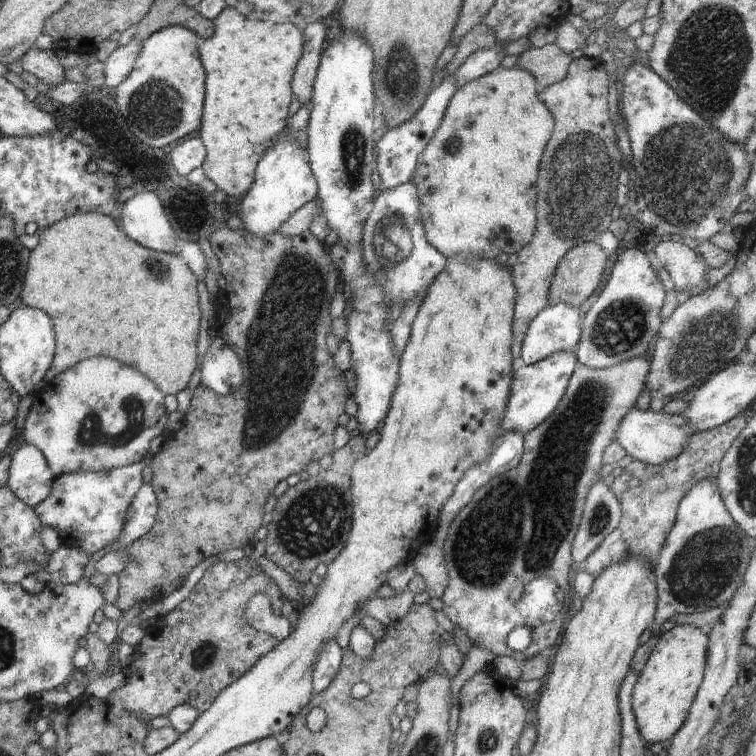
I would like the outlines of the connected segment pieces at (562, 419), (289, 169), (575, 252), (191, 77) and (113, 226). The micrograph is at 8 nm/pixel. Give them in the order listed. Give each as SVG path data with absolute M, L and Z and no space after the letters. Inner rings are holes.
M650 351L635 356L633 359L625 360L624 362L610 365L605 369L591 369L578 363L576 370L570 376L568 386L564 391L564 396L558 406L554 409L554 412L550 414L549 418L545 422L541 422L536 428L523 434L524 439L524 452L520 462L508 472L494 477L487 485L482 485L471 498L471 502L464 508L457 512L455 519L452 521L450 528L445 538L445 543L442 546L444 553L445 565L449 574L448 584L445 593L441 596L443 602L443 612L452 621L452 624L459 626L466 632L468 638L474 645L482 648L488 648L495 656L510 656L516 660L526 660L531 656L537 654L548 654L551 649L555 649L560 641L560 638L564 632L564 626L566 625L569 612L560 612L554 620L550 622L530 622L523 613L521 606L521 596L526 584L534 579L540 577L548 577L552 579L566 594L573 590L572 577L576 568L576 564L571 555L571 546L578 530L581 516L583 513L583 506L586 500L586 495L591 486L594 486L596 482L601 480L600 470L603 464L603 454L605 448L615 439L615 432L617 431L620 421L627 415L627 412L635 407L638 396L643 392L646 387L646 380L649 373L649 358ZM518 626L526 626L531 632L531 642L529 646L523 651L514 651L510 649L506 644L506 638L512 630L518 628Z
M284 130L256 165L252 186L242 200L242 209L238 212L243 228L248 234L262 239L276 232L299 208L317 196L317 182L309 165L307 149Z
M598 241L582 242L566 252L558 263L551 282L549 306L562 303L571 307L580 307L585 300L588 300L594 294L594 290L600 286L602 272L608 262L608 253L602 249Z
M180 25L164 27L142 42L134 68L115 87L115 101L122 118L136 138L164 148L184 136L198 132L206 98L205 70L198 52L197 34Z
M97 212L76 213L53 224L42 233L38 246L29 254L29 265L23 289L21 290L21 299L24 305L46 312L50 316L50 320L52 320L56 339L55 355L44 379L47 382L52 380L57 374L63 373L66 368L72 368L76 362L80 362L84 358L110 356L110 358L116 358L116 360L120 360L120 362L139 370L142 375L147 376L156 384L165 395L179 393L188 386L190 376L196 370L198 362L197 344L201 314L198 307L197 282L195 274L180 255L171 255L142 248L140 244L130 240L130 237L122 230L119 223L108 215ZM158 260L160 260L160 264L164 264L164 272L160 272L160 274L158 274Z

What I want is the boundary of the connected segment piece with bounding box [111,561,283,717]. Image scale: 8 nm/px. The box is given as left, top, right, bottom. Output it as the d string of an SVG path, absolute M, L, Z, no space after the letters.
M224 561L208 567L184 601L144 628L142 644L136 647L137 660L124 671L128 683L111 693L122 700L128 713L167 716L178 705L190 705L203 713L222 689L246 674L279 643L248 623L247 602L258 593L271 600L270 609L280 616L283 595L265 572L251 573Z

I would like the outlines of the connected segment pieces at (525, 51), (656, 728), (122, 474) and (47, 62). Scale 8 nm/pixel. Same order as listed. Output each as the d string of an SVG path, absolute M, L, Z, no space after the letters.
M556 44L545 46L524 45L516 61L516 68L535 77L540 88L546 88L566 78L571 54L559 49Z
M677 625L660 634L633 688L632 706L638 732L647 746L667 743L684 724L706 668L709 636L694 625Z
M134 463L125 467L116 467L107 471L69 472L57 476L51 484L50 494L45 501L34 507L41 524L50 526L60 536L62 544L66 547L82 549L90 555L104 554L110 549L122 534L126 515L128 514L132 499L143 485L142 470L144 463Z
M32 47L21 59L23 70L32 72L32 74L38 78L41 90L54 88L67 80L63 71L62 61L56 57L55 50L40 50Z

